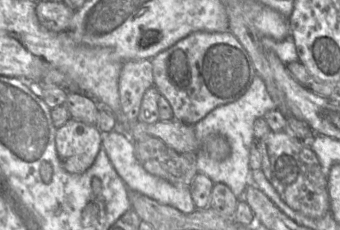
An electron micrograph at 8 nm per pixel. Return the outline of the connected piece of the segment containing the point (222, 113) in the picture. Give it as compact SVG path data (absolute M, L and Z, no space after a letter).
M255 75L246 92L236 101L219 106L212 110L206 117L194 126L197 140L202 144L203 141L212 134L223 136L229 146L229 156L217 161L208 156L208 154L200 149L197 152L197 169L199 173L208 176L212 182L223 183L227 185L233 194L240 199L249 184L254 184L251 179L251 169L249 167L250 147L255 140L253 134L254 122L258 118L263 118L266 112L276 109L272 101L264 81Z

